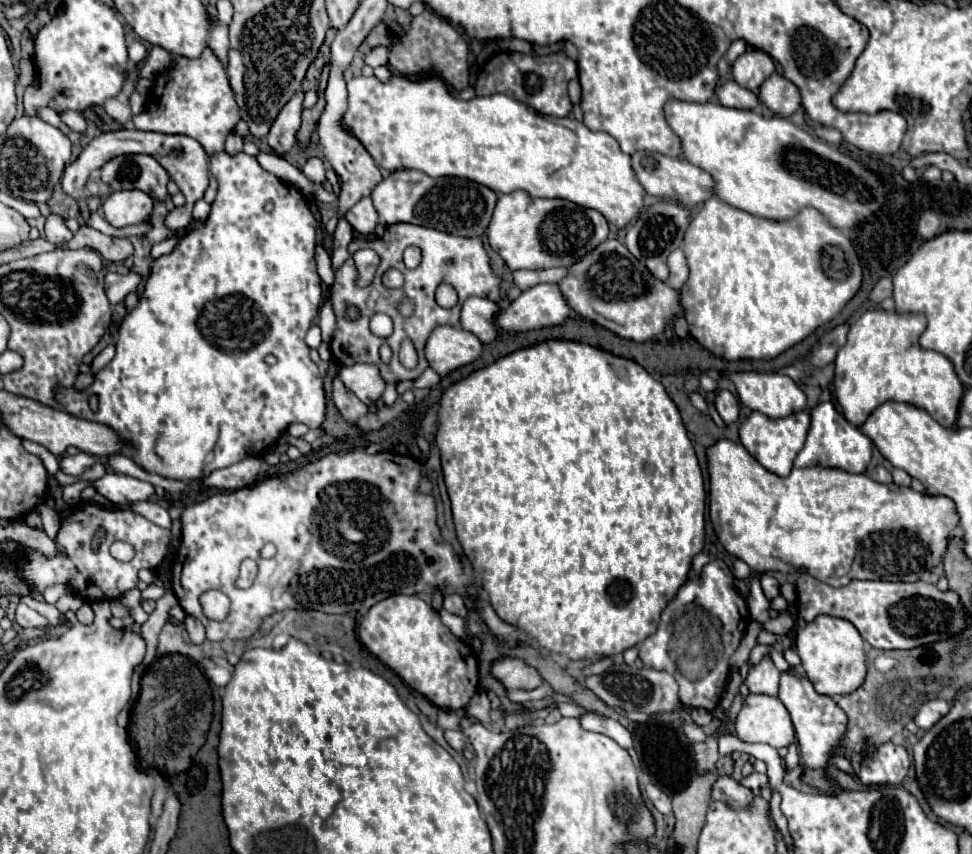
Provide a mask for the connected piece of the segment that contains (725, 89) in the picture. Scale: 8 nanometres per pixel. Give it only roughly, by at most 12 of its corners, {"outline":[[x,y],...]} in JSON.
{"outline":[[727,81],[717,87],[721,105],[753,109],[759,99],[749,89]]}

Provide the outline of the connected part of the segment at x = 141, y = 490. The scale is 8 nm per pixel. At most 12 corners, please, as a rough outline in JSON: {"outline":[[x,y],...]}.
{"outline":[[107,471],[91,485],[111,503],[147,501],[155,487]]}

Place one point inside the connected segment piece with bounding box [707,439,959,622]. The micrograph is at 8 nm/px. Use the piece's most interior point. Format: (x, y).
(836, 526)

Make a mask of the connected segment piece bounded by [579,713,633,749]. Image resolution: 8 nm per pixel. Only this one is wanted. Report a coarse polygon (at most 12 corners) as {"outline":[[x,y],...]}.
{"outline":[[587,713],[579,717],[587,731],[603,733],[623,749],[633,747],[631,733],[615,719]]}

